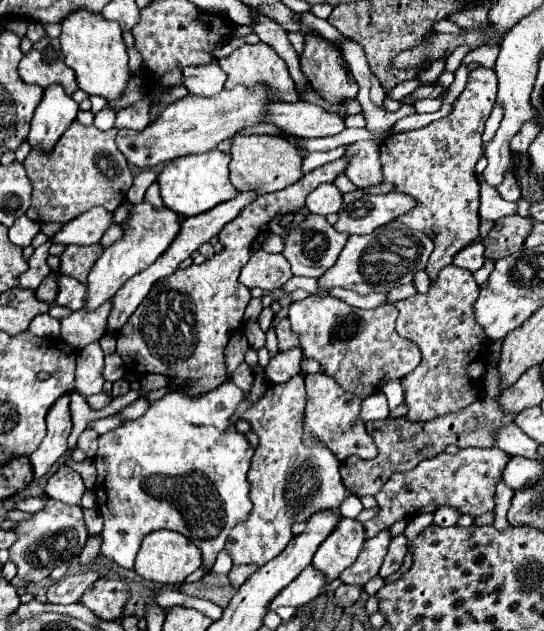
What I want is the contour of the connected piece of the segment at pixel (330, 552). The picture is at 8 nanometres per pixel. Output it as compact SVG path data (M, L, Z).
M343 517L337 529L321 543L311 565L323 573L327 583L331 583L357 559L363 541L363 525L355 519Z

